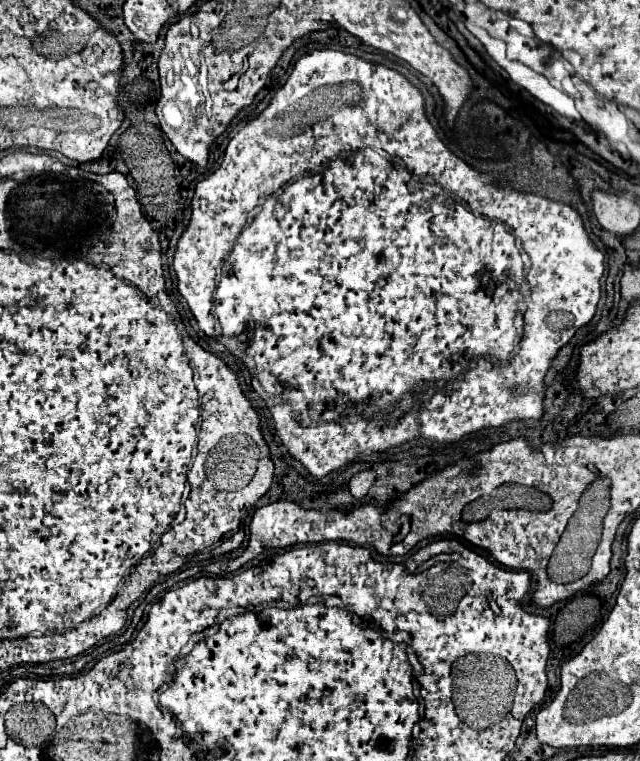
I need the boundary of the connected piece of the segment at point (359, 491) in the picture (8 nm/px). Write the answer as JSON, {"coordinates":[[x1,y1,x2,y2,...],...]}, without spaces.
{"coordinates":[[363,470,363,472,355,474,355,476,349,480,349,492,351,492,357,500,361,500,361,498,367,494,367,490,371,488,373,482,375,482,375,472,373,472,373,470]]}

